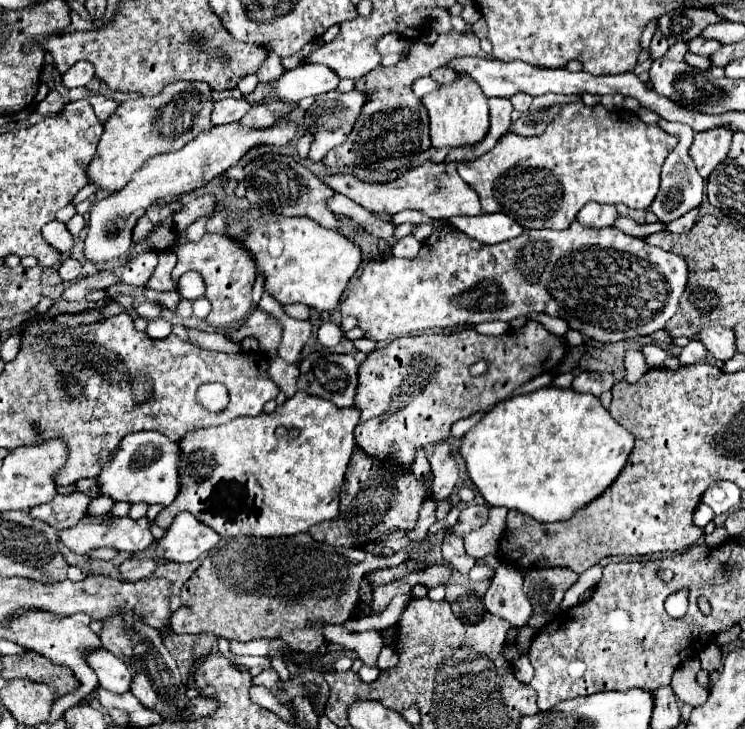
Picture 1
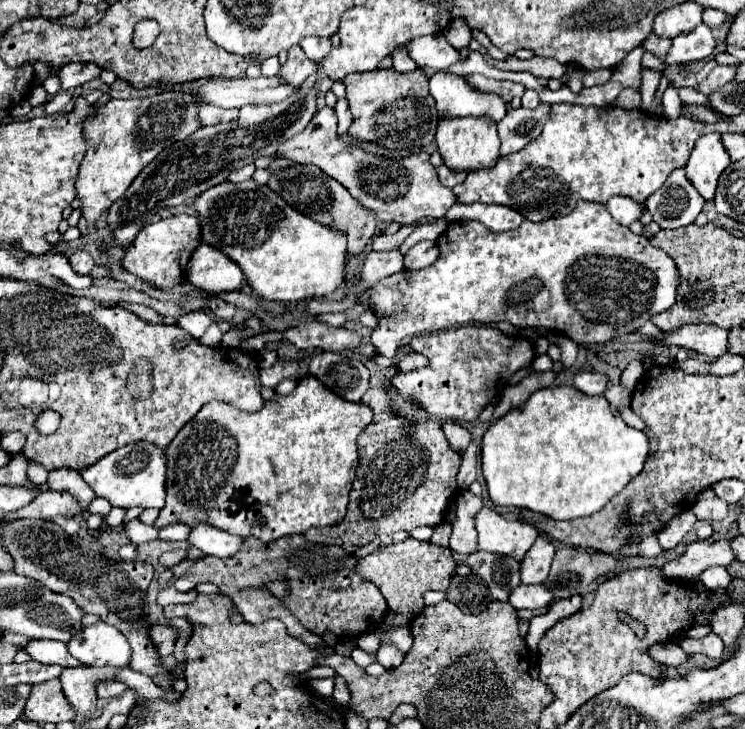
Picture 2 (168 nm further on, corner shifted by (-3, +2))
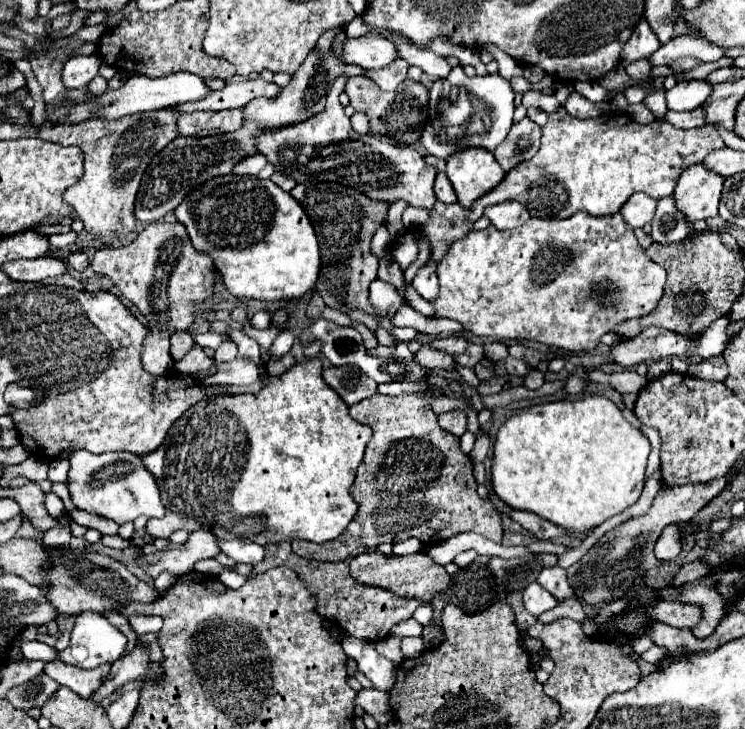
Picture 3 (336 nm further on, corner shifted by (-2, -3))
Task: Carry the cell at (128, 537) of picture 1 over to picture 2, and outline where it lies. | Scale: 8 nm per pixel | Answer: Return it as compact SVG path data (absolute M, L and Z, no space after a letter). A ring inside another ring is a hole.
M131 520L131 522L125 524L123 528L125 528L125 532L127 532L127 536L129 536L129 540L131 540L133 544L151 542L151 540L155 540L157 534L159 534L159 530L157 530L155 526L147 526L147 524L143 524L141 520Z

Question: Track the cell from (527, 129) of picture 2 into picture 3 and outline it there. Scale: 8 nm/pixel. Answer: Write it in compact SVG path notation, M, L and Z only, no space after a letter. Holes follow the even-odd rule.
M522 119L520 123L514 123L504 143L500 143L494 151L494 157L500 163L500 167L504 171L510 171L518 163L534 157L534 153L540 147L540 135L542 129L530 119Z

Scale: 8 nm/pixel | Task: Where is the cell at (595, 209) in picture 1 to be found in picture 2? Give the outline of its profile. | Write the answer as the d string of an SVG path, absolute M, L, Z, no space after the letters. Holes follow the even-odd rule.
M613 196L607 202L607 210L623 226L631 226L635 220L639 220L643 216L643 206L627 196Z

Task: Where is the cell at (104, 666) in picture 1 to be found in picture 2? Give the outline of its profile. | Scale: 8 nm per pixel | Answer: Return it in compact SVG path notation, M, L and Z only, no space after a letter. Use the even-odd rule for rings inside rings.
M103 620L83 626L81 632L71 638L67 648L73 658L87 666L127 666L131 658L127 638Z

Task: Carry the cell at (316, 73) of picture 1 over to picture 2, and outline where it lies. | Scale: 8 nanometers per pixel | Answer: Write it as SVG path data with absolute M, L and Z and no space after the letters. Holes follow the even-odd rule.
M259 76L255 80L249 78L211 78L203 80L199 86L199 80L195 80L195 86L189 88L191 96L199 104L213 104L219 108L243 108L247 104L271 104L281 102L287 96L295 94L291 86L287 86L281 78L265 78Z

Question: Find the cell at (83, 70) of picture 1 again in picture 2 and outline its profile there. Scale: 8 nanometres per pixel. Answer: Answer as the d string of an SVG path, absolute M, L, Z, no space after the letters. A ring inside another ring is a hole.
M67 64L63 68L59 68L59 80L61 80L61 88L63 90L73 90L93 78L97 78L101 74L101 68L95 64Z

